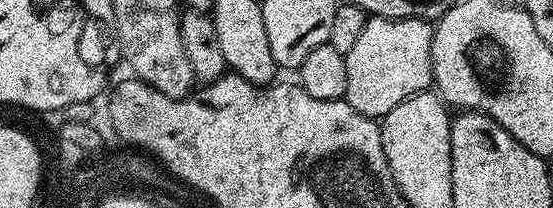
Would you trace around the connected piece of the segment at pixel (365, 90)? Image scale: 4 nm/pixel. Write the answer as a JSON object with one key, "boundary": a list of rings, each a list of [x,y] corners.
{"boundary":[[[370,17],[365,23],[365,27],[360,32],[355,44],[351,50],[345,54],[347,60],[347,92],[344,101],[351,104],[351,108],[355,108],[355,112],[359,112],[363,116],[374,120],[384,118],[387,112],[391,112],[391,108],[395,108],[399,104],[403,104],[403,100],[407,100],[412,94],[419,94],[428,91],[433,86],[433,61],[431,60],[431,44],[433,43],[433,26],[424,18],[374,18]]]}

